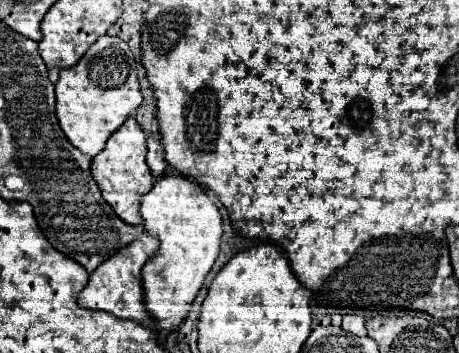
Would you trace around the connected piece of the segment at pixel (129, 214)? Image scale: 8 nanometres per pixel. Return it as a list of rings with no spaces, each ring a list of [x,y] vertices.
[[[129,117],[107,141],[105,149],[93,157],[91,161],[91,173],[97,181],[103,199],[113,207],[113,211],[129,225],[141,225],[143,217],[139,213],[141,195],[151,189],[153,185],[153,173],[145,161],[147,155],[147,137],[143,129],[139,127],[135,117]]]

